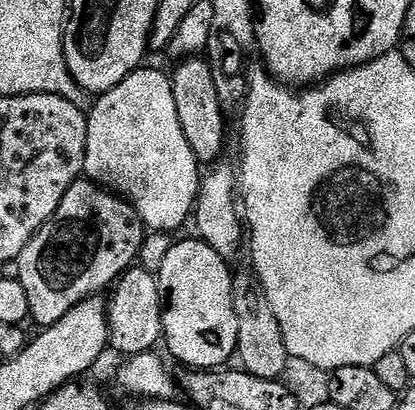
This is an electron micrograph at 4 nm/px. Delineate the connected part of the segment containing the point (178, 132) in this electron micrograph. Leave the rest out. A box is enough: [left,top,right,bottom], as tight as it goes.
[84,68,202,232]

